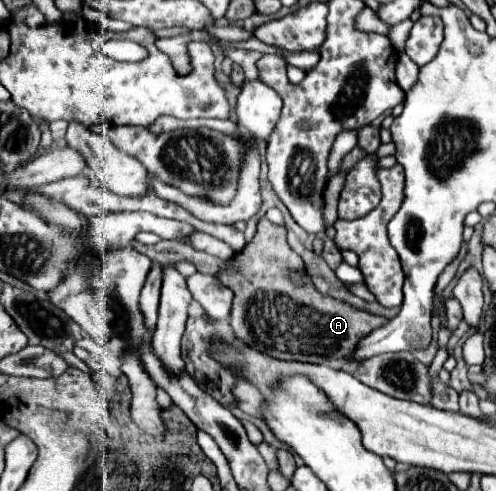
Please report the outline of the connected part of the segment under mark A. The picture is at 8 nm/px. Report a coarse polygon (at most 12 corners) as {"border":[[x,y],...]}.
{"border":[[262,217],[218,279],[236,341],[280,361],[344,359],[388,321],[318,293]]}

